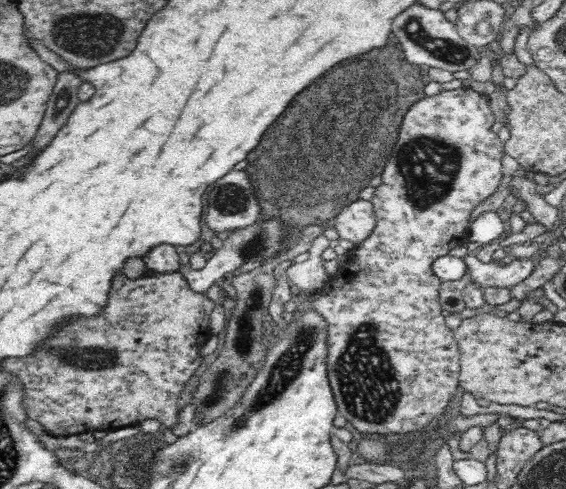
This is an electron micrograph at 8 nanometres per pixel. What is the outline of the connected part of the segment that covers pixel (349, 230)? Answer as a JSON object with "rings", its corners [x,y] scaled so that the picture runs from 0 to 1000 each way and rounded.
{"rings":[[[633,407],[625,415],[608,419],[592,452],[599,489],[613,489],[633,501],[657,481],[664,462],[664,440],[655,411]]]}

